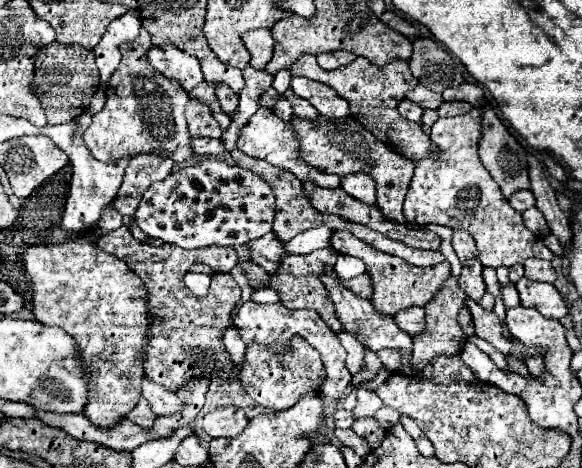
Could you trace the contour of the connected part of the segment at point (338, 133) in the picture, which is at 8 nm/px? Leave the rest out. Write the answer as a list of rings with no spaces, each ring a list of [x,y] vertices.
[[[294,116],[292,126],[300,142],[300,152],[308,164],[338,176],[352,174],[352,172],[370,174],[376,180],[380,210],[386,214],[388,220],[396,224],[406,224],[406,218],[402,214],[402,204],[404,204],[404,196],[414,172],[414,164],[408,158],[392,152],[386,144],[382,144],[372,132],[368,132],[354,118],[330,120],[330,118],[318,116],[316,122],[310,122],[310,120],[302,120]]]

